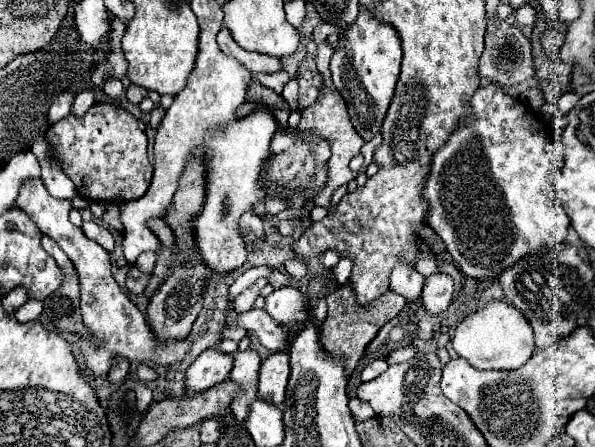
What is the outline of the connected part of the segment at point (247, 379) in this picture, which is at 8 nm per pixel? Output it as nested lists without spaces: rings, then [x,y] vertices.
[[[247,348],[245,352],[237,350],[233,354],[233,360],[235,364],[229,374],[229,380],[239,384],[239,392],[231,402],[231,410],[237,416],[237,420],[245,422],[245,412],[249,412],[249,404],[257,398],[257,374],[261,358],[255,350]]]

